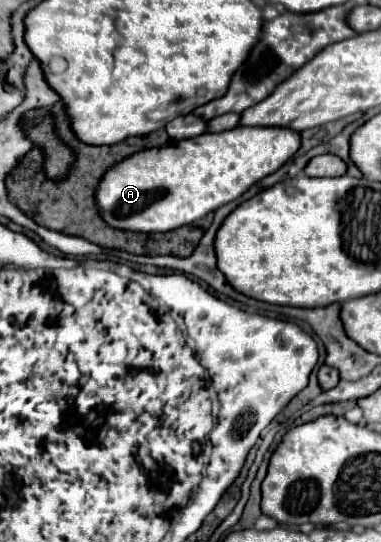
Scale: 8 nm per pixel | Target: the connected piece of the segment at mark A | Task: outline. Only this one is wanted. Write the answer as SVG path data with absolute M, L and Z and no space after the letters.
M235 127L235 129L229 129L229 131L223 131L223 133L205 133L201 137L193 137L193 139L185 139L185 141L179 141L175 145L167 145L167 147L153 147L153 149L145 149L145 151L139 151L135 153L133 157L127 157L125 161L121 161L119 165L115 165L113 169L109 169L105 173L105 177L101 179L101 185L97 187L97 205L99 205L99 211L101 211L101 217L105 219L107 225L111 227L119 227L119 229L127 229L127 231L143 231L143 233L151 233L151 231L173 231L181 225L191 225L195 223L197 219L205 217L207 213L219 209L221 205L241 197L251 185L255 185L257 181L261 181L263 177L271 175L273 171L277 171L281 165L285 165L301 147L301 135L297 135L297 131L285 131L285 127Z

